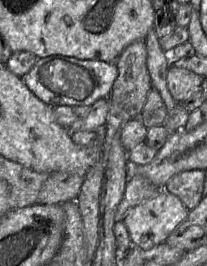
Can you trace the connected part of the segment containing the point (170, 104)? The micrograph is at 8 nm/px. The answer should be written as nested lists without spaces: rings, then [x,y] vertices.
[[[154,29],[145,38],[147,49],[147,69],[151,78],[151,86],[156,89],[168,111],[172,111],[177,102],[172,98],[167,86],[167,71],[170,68],[170,55],[163,51]]]

